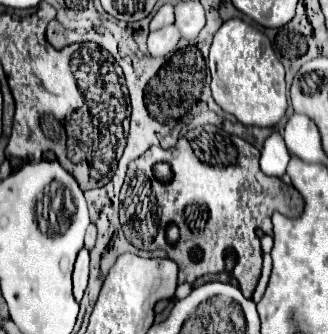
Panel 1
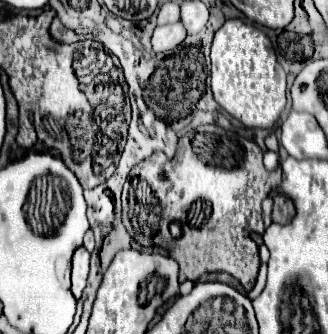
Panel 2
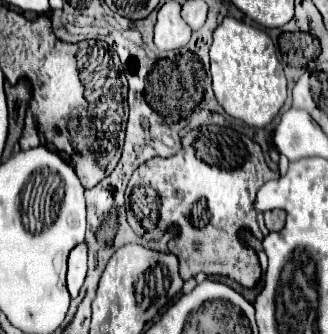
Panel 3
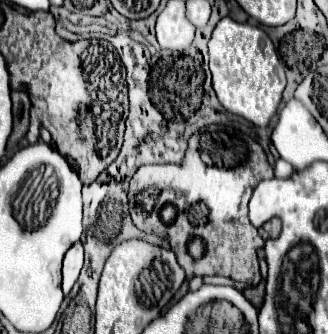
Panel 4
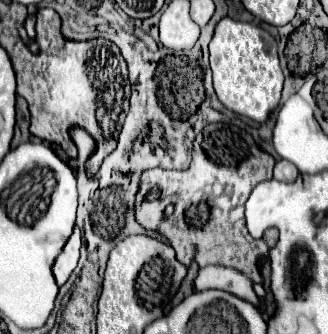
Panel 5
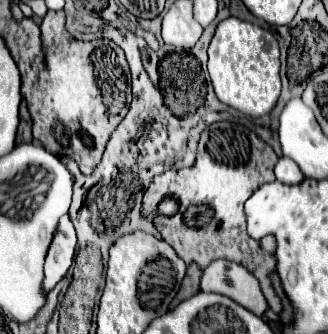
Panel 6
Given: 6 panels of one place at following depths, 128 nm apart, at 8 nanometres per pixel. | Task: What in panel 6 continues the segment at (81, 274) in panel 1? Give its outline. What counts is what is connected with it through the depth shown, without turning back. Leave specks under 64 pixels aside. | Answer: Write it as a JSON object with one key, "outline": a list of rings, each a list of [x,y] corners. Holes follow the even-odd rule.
{"outline":[[[62,216],[44,262],[44,280],[42,280],[44,292],[50,292],[64,278],[64,274],[72,266],[74,254],[76,254],[76,232],[70,222],[70,216]]]}

